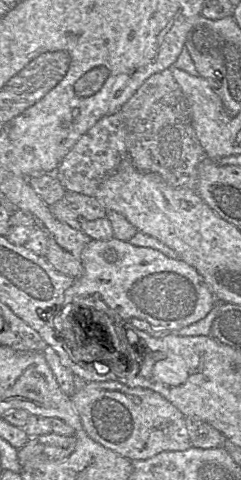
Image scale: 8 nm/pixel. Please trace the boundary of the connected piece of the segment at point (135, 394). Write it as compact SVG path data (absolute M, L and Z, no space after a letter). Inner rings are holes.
M93 381L71 397L84 430L95 442L129 460L146 460L163 451L185 451L192 447L186 417L159 393L145 388L131 388L117 381Z

